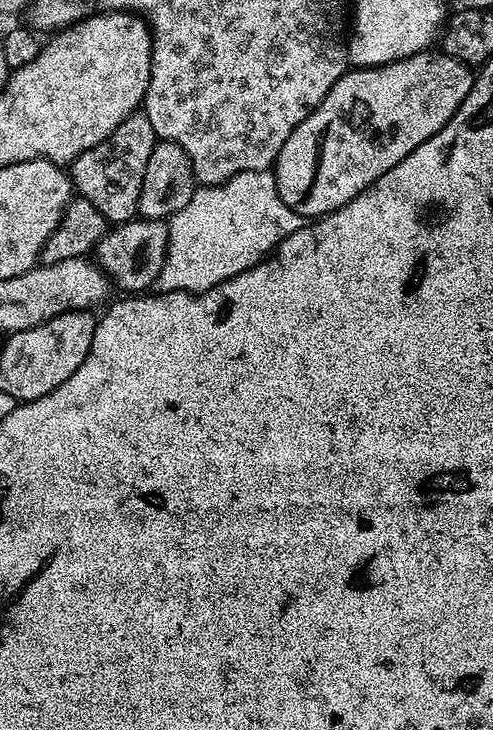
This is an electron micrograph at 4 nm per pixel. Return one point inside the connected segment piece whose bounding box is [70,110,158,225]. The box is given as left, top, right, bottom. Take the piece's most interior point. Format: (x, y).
(110, 175)

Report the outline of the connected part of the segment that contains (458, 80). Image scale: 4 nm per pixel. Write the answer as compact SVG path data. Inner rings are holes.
M429 50L383 64L377 68L353 67L344 73L322 98L322 102L286 138L286 146L278 154L274 165L278 194L290 210L305 218L329 216L334 210L346 206L362 190L366 190L386 170L398 166L422 142L426 142L462 106L470 94L474 72L469 65L455 60L442 50Z

